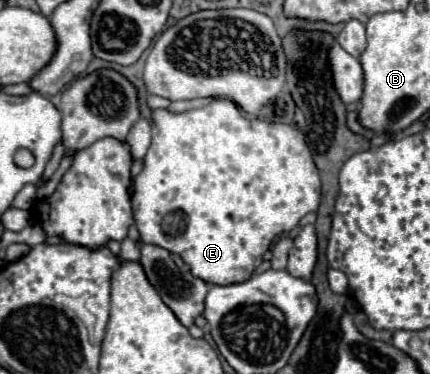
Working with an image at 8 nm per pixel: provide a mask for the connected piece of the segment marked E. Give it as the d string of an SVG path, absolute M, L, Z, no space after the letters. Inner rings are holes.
M217 99L207 107L179 115L157 109L151 121L153 141L145 155L145 167L135 177L135 225L143 243L177 253L195 277L213 285L245 281L261 265L265 251L277 235L291 231L309 211L319 209L319 173L305 135L297 127L247 119L229 99Z

